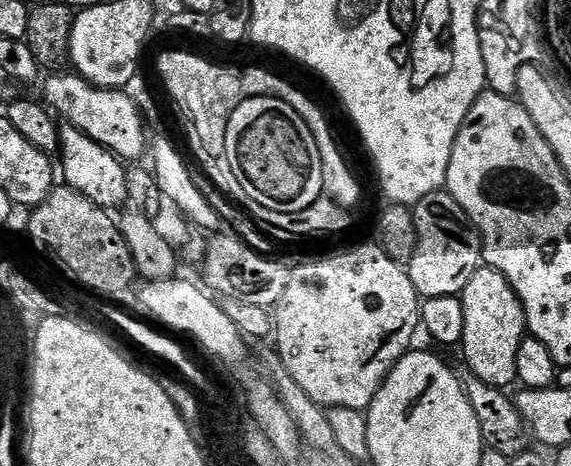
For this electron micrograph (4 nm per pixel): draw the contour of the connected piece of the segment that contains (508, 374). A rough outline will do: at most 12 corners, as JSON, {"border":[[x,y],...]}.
{"border":[[485,265],[459,299],[467,373],[516,382],[528,328],[506,276]]}

